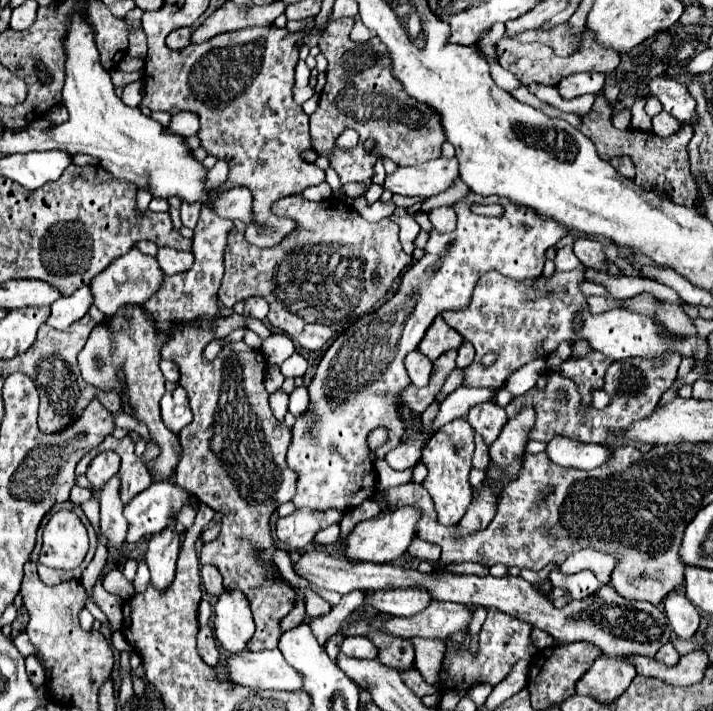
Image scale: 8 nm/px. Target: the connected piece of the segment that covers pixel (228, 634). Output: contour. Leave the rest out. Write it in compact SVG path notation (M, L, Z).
M225 590L213 604L215 636L229 654L239 654L247 648L253 636L255 622L247 598L239 590Z

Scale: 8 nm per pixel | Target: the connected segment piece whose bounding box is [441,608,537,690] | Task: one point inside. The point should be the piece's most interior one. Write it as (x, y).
(504, 640)

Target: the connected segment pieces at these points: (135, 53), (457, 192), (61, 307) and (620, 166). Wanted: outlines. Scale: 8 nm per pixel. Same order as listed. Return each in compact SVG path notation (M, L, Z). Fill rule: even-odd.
M137 26L137 28L133 28L129 32L129 50L127 50L127 54L131 58L145 58L145 54L147 54L147 38L145 38L145 32L143 32L141 26Z
M457 178L457 180L449 186L449 190L445 190L445 192L441 192L441 194L437 194L437 196L425 200L421 208L423 208L425 212L429 212L431 206L441 206L441 204L445 204L445 206L453 206L453 202L461 200L467 192L469 192L469 188L461 182L461 178Z
M85 286L81 290L77 290L77 294L73 294L71 298L59 298L51 304L51 316L49 316L49 326L65 330L75 320L79 320L89 308L93 306L93 296L91 296L91 288Z
M625 156L613 158L613 160L611 160L611 166L613 166L623 178L629 178L629 180L635 178L635 166L633 166L633 162L631 162L629 158L625 158Z

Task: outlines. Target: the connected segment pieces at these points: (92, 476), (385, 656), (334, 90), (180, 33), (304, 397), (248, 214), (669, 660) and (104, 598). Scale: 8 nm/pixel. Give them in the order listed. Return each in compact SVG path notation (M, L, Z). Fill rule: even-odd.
M101 452L93 458L87 478L93 484L93 494L101 492L101 482L107 482L119 470L119 456L115 452Z
M377 634L373 638L379 648L379 662L395 670L409 670L415 666L415 650L409 640L393 638L391 634Z
M349 17L331 20L319 38L319 50L327 58L329 66L327 66L327 84L321 92L319 108L315 114L311 114L311 136L313 136L313 146L317 146L315 152L329 158L329 164L339 174L341 184L363 182L365 191L362 195L364 195L371 184L377 154L391 156L391 160L397 166L413 166L419 162L439 158L441 144L447 138L445 130L441 128L441 118L437 110L431 112L431 106L421 102L417 102L415 106L415 98L411 98L403 90L403 84L397 78L393 80L391 76L393 64L383 42L377 38L365 44L349 40L348 35L354 23L354 18ZM345 128L357 130L361 142L351 150L337 150L335 140ZM367 138L373 138L377 142L375 154L367 152L363 154L363 142Z
M177 28L167 36L167 46L173 50L181 50L185 46L189 46L189 32L193 32L193 28Z
M297 386L293 390L293 394L289 396L289 412L297 418L299 414L303 414L309 408L309 394L305 386Z
M243 186L234 187L229 192L219 192L213 198L213 210L217 210L217 214L221 214L223 218L241 220L245 224L251 224L253 218L251 204L251 191Z
M669 642L669 644L665 644L659 652L657 652L657 656L655 656L657 660L661 660L661 662L665 662L667 666L675 666L677 662L679 662L679 658L681 658L681 654L675 650L675 646Z
M104 569L101 577L93 588L92 600L105 613L108 618L112 632L118 631L123 625L122 604L123 600L117 596L108 593L102 585L104 579Z

